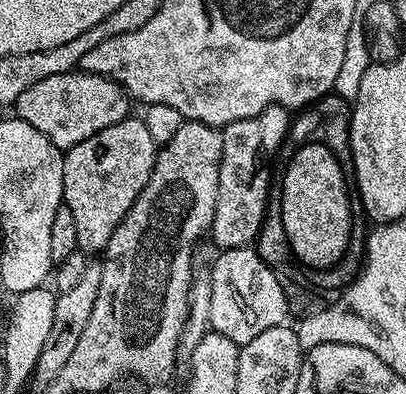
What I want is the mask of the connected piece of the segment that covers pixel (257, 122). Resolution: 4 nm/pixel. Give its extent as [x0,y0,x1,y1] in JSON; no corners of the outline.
[210,104,290,249]

